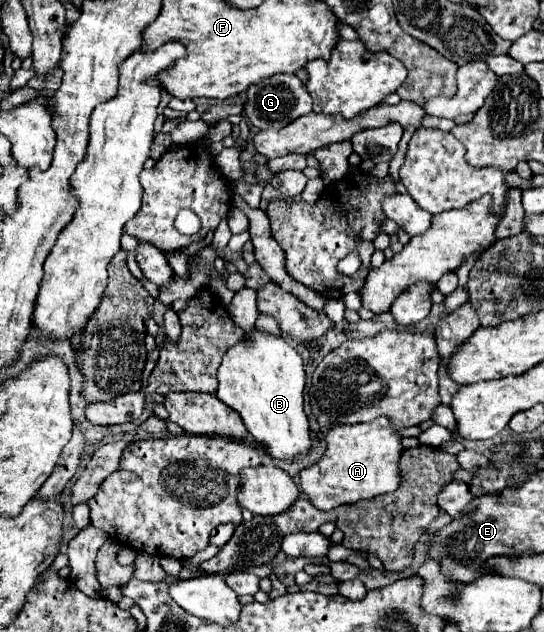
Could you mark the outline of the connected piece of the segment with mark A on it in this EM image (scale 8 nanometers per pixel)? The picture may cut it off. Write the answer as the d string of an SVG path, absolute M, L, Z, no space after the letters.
M380 417L372 423L338 425L326 435L328 451L312 467L300 471L300 487L316 509L330 511L342 503L356 503L360 499L374 499L378 495L392 493L398 489L402 437L388 417Z

